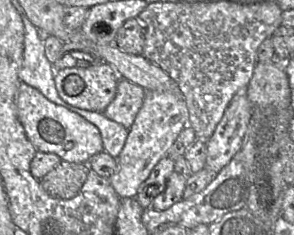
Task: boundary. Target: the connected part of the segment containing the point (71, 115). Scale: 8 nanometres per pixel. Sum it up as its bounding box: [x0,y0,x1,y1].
[16,83,104,164]

